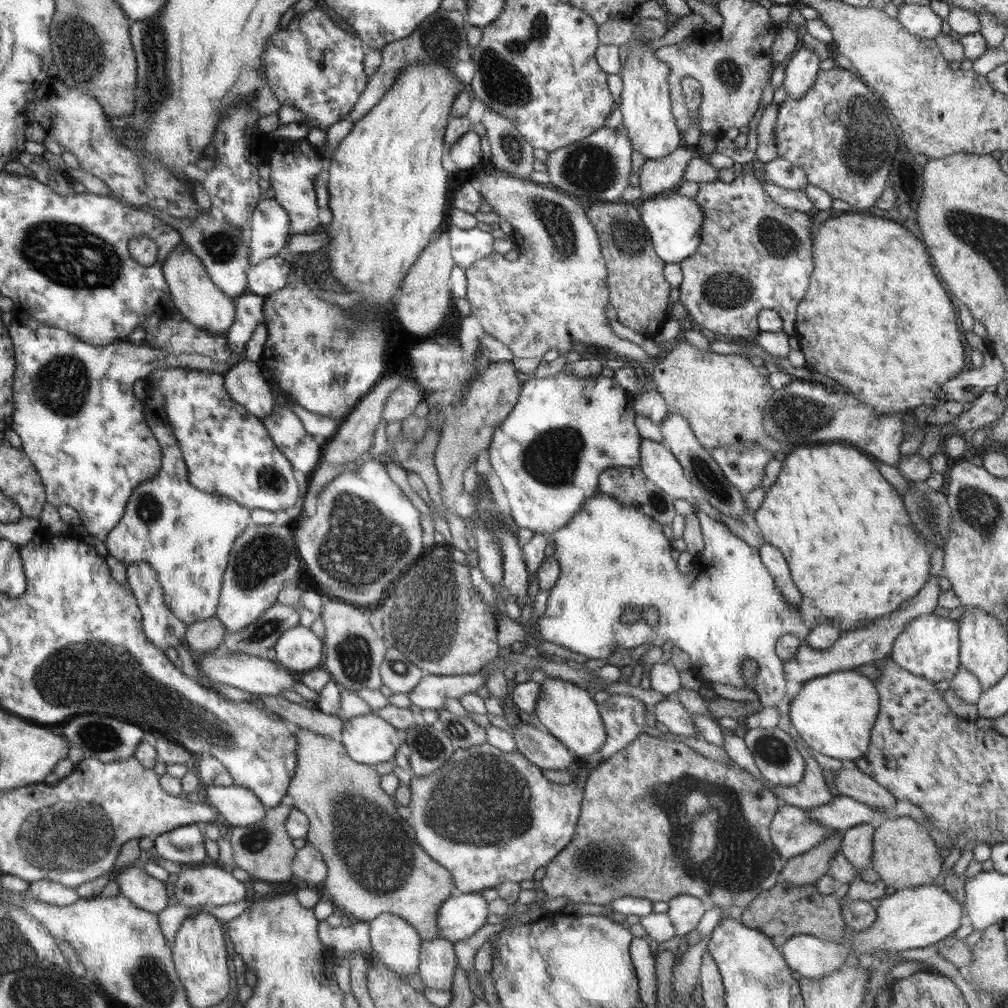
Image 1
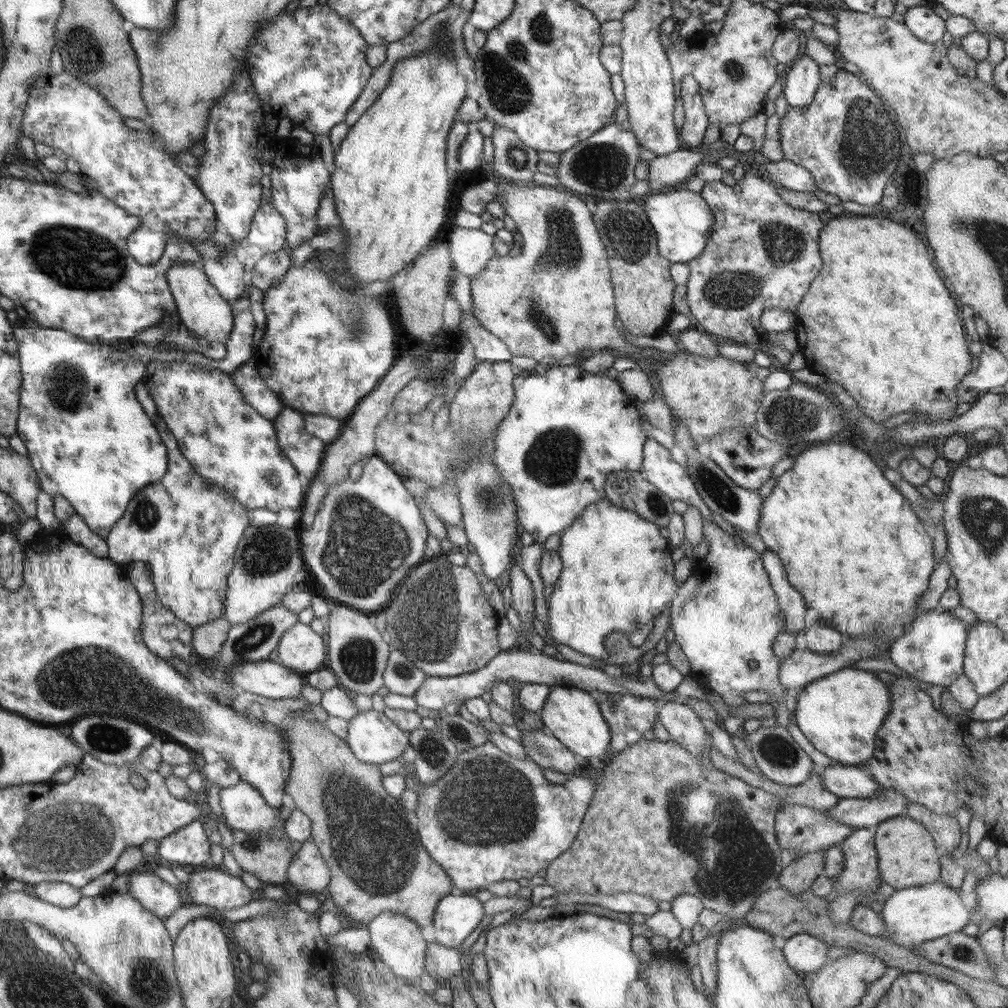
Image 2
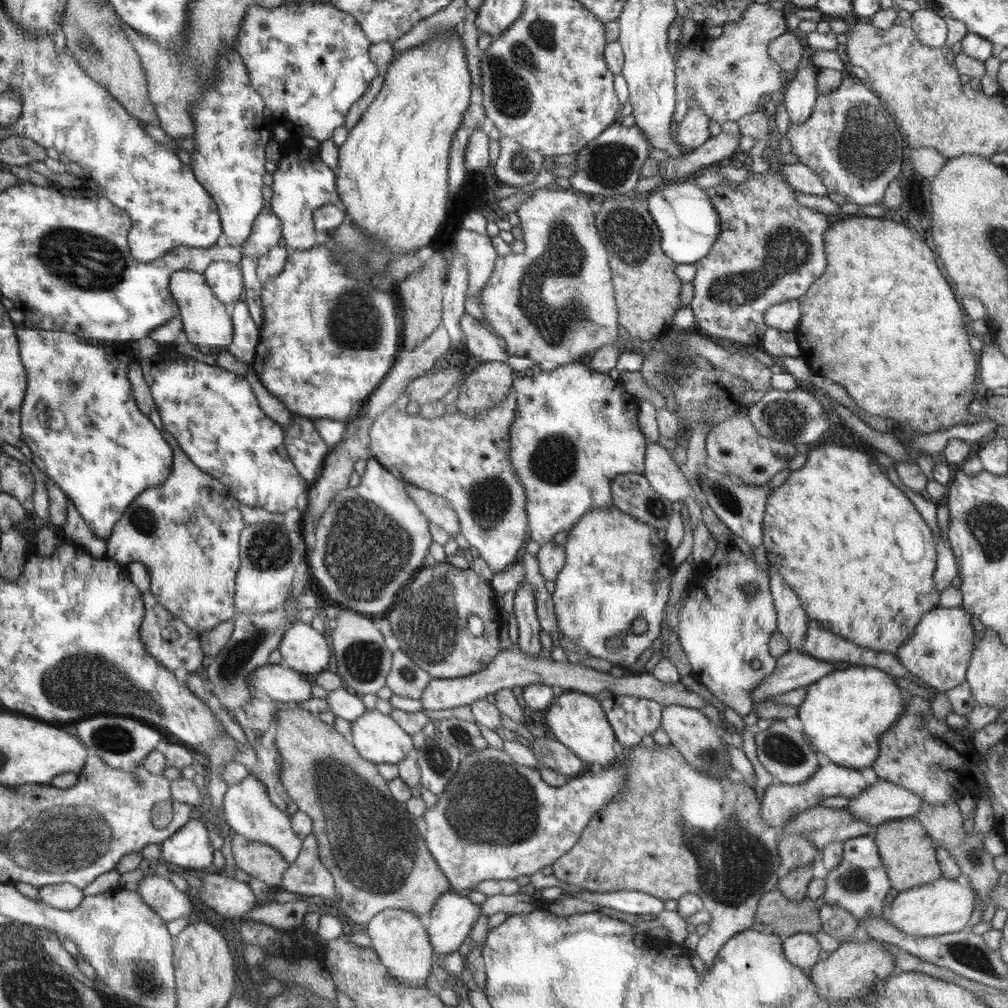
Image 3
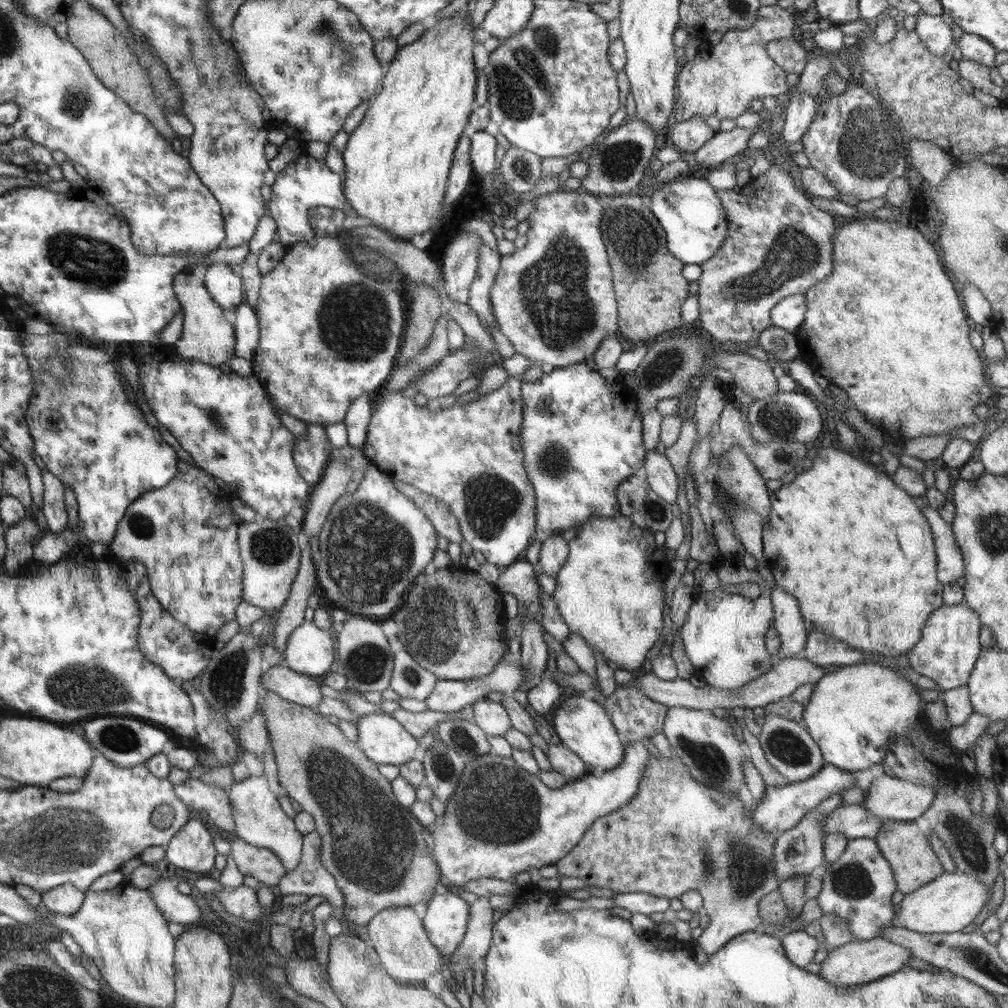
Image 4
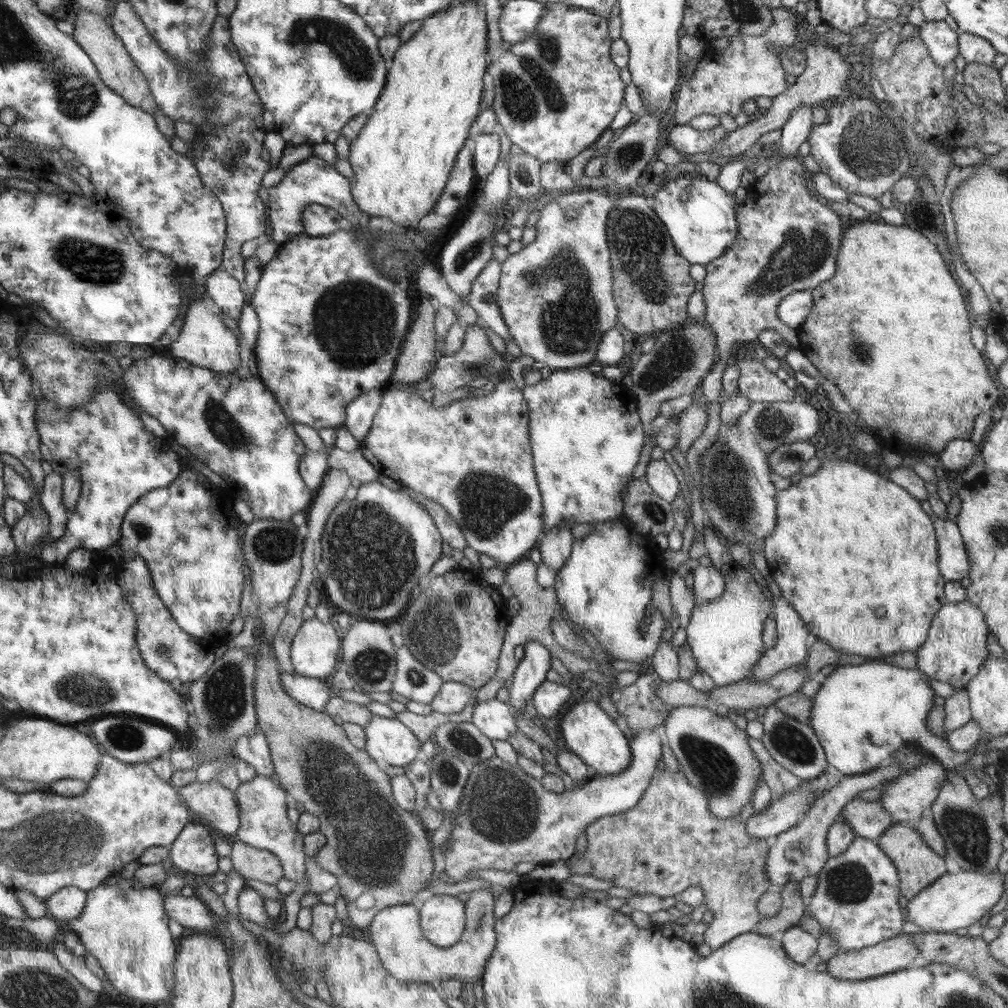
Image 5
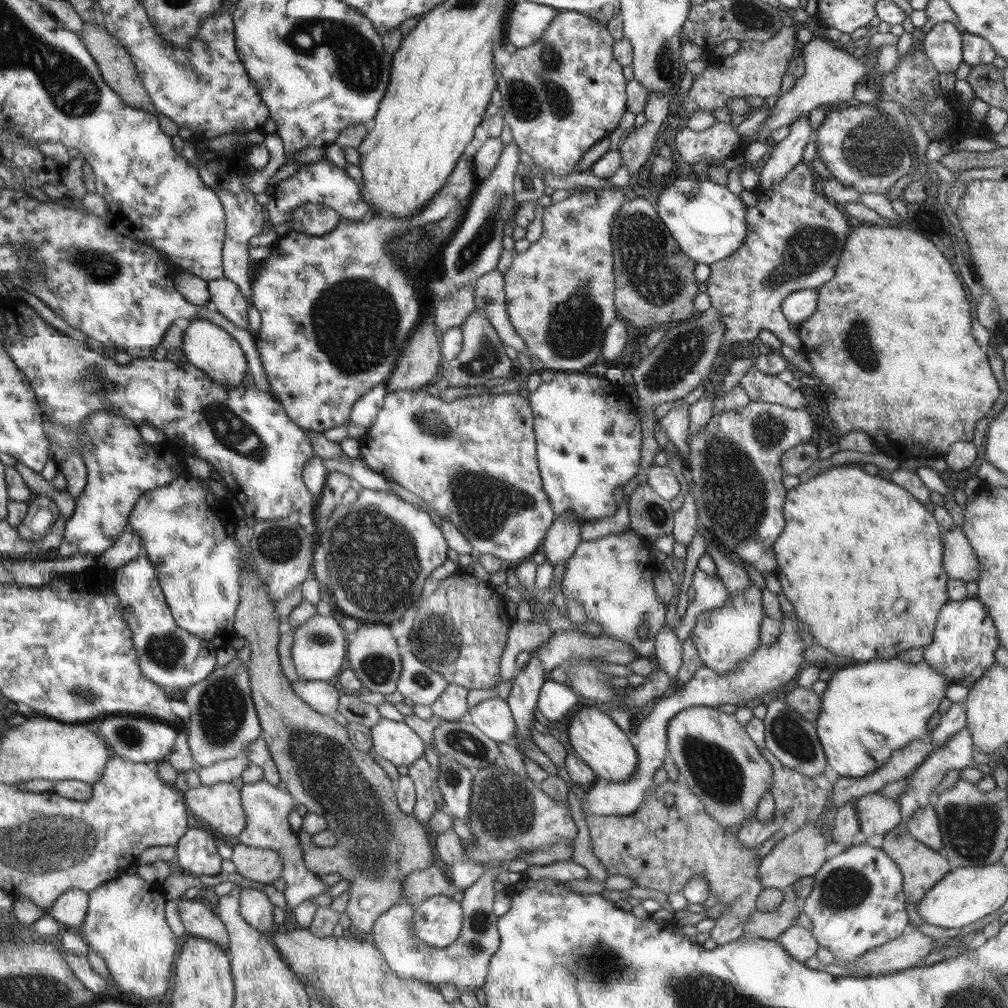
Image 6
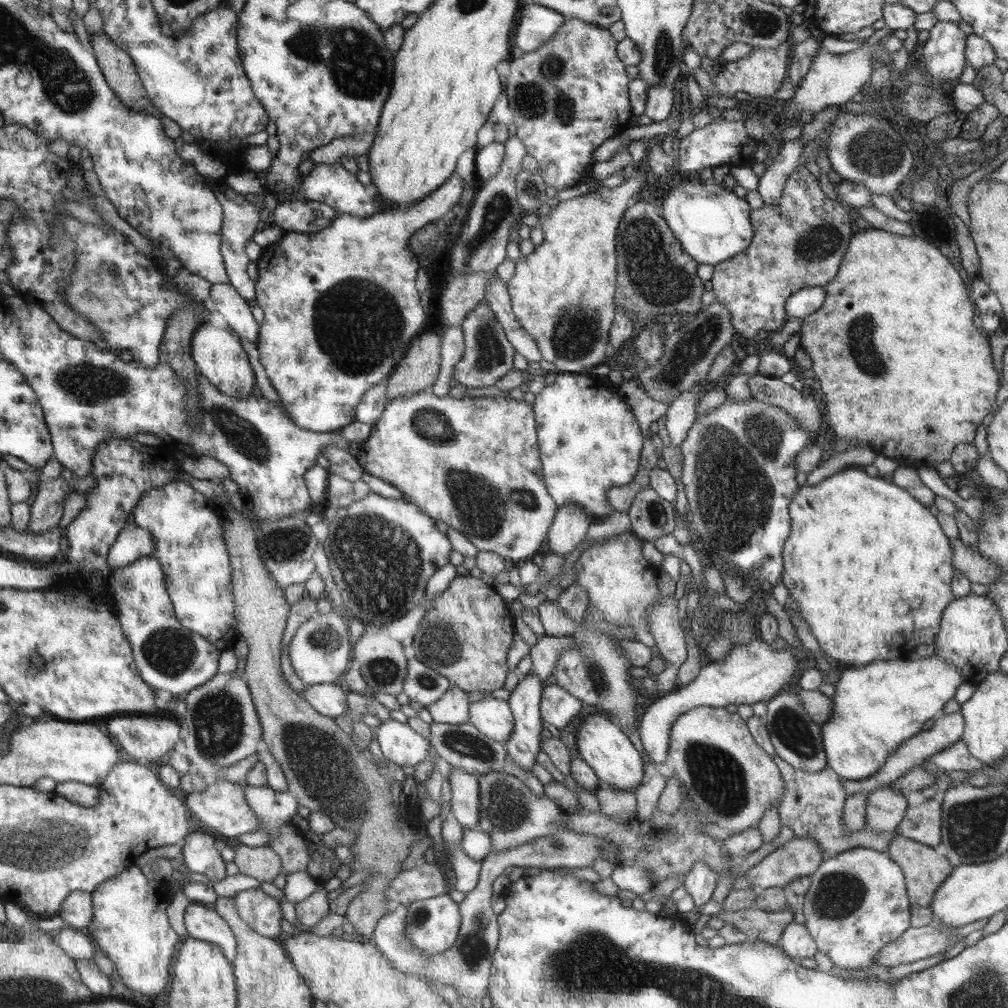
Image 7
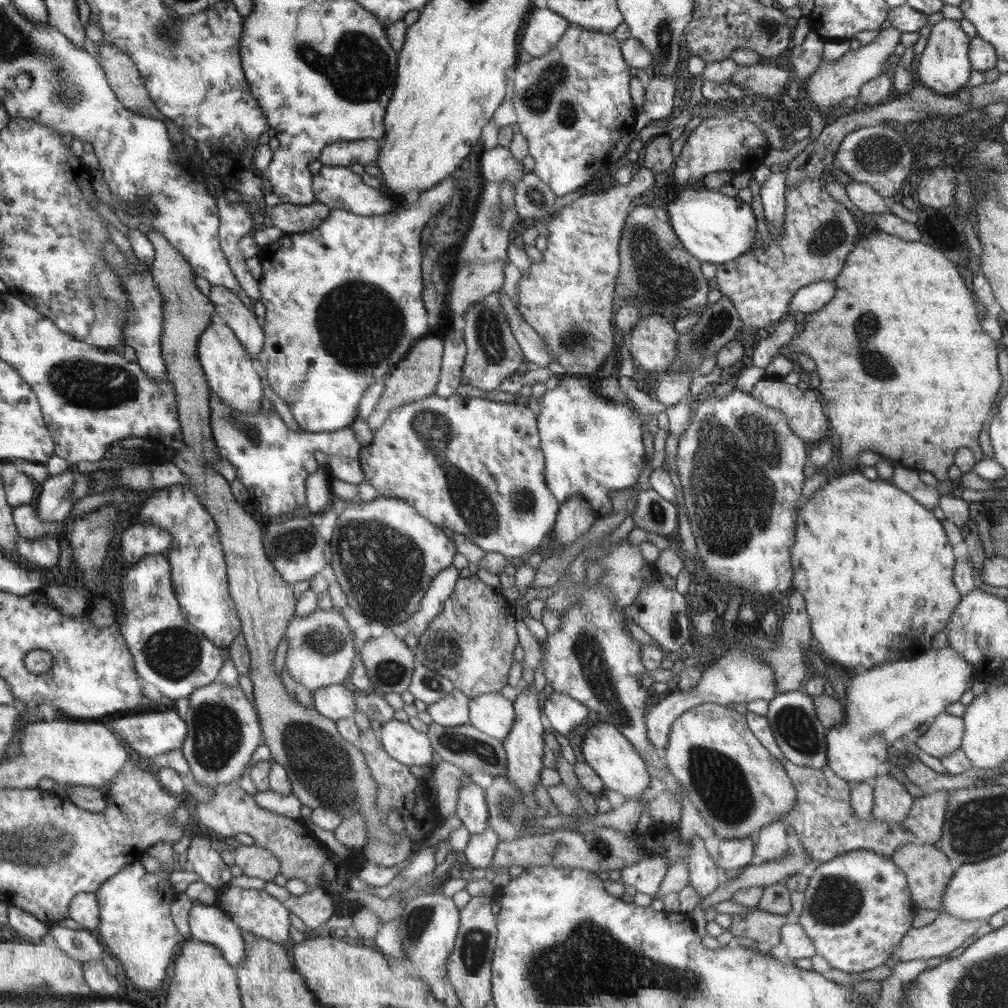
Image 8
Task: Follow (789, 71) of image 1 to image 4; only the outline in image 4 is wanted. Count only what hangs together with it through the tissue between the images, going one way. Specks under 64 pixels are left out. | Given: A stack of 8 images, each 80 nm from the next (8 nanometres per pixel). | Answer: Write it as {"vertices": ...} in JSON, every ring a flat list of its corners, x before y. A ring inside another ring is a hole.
{"vertices":[[794,92,786,105,786,120,783,126,785,142,798,142,807,131,817,113,815,98,806,92]]}

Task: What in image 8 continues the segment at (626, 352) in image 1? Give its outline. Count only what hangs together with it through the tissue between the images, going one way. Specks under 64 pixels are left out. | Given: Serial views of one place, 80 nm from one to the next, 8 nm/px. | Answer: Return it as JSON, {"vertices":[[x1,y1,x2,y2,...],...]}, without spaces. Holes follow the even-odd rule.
{"vertices":[[640,166,632,180,625,185,612,186,605,192,585,193,570,204,546,218,548,230,547,248,541,253,541,261,533,258,529,269,518,279,518,308,522,319,540,335,552,353,552,358,566,370,565,376,594,377,610,359,614,348,614,292,619,275,619,242,626,217,632,208,632,200,642,196,654,184,656,172]]}

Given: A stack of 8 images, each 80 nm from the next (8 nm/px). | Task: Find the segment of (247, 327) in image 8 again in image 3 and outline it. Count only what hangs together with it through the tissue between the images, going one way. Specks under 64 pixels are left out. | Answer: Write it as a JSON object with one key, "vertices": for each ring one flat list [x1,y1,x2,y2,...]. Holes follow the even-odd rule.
{"vertices":[[230,261,210,263,204,272,210,288,217,294,222,304,232,304,244,300,245,281,240,265]]}

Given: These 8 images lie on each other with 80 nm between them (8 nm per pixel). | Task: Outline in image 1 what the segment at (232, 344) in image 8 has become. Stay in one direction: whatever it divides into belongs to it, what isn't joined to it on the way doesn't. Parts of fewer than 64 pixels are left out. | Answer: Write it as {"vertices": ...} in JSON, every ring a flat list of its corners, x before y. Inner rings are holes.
{"vertices":[[182,242,177,250,165,260,164,275,169,284,169,292,172,295,172,305,192,324,198,328,214,334,228,336,228,326,236,322,236,301,226,296,222,289,218,288,201,257,191,251,187,243]]}

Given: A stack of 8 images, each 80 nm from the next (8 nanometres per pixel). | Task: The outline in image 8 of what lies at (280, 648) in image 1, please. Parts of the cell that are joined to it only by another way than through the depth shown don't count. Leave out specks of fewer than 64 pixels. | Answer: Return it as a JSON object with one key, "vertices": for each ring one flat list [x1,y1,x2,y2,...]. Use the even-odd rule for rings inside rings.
{"vertices":[[318,607,304,618,295,615,283,638,286,638,288,643,285,659,287,671,312,693,319,688,341,684,350,676,356,656,355,636,352,636,350,626,344,620,344,615,340,614,340,610,324,610]]}

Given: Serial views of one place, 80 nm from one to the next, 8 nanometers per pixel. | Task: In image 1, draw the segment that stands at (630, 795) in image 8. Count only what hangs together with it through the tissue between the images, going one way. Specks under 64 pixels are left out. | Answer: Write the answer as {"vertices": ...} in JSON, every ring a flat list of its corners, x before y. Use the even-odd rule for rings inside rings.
{"vertices":[[548,677,539,685,541,691,537,698,535,712,540,722,546,726,546,730,565,744,580,761,586,754,598,752,606,740,606,729,592,693,584,687,558,677]]}

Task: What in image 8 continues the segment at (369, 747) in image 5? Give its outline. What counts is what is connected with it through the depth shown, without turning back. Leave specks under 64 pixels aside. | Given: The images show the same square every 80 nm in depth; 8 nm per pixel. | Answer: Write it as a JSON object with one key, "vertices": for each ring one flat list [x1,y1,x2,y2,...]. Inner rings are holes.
{"vertices":[[392,719,381,726,381,743,386,752,400,764,430,766,433,745,426,733,418,732,410,724]]}

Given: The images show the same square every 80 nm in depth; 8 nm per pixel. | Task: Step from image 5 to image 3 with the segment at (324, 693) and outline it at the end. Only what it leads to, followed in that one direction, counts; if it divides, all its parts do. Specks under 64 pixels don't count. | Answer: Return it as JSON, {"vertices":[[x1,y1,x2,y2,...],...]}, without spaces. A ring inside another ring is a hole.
{"vertices":[[268,663,256,670,256,674,250,675,249,684,254,690,261,690,278,703,298,704,312,698,310,690,315,684,311,677,294,669]]}

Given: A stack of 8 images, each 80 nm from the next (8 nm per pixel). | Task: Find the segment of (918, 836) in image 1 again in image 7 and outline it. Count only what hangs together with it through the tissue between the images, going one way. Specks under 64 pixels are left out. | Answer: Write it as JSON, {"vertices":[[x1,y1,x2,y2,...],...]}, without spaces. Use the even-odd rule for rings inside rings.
{"vertices":[[894,833,894,840,892,840,892,844,888,844,886,853,905,874,905,889,911,905,929,907,934,900,934,893,938,890,938,887,954,870,953,864,934,847,925,846,897,833]]}

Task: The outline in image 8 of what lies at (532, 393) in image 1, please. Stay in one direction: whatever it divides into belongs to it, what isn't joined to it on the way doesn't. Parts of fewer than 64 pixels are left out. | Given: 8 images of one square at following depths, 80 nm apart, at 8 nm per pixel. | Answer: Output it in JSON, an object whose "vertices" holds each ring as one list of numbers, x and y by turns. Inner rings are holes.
{"vertices":[[567,375,561,377,558,386,546,389,540,397,540,414,537,426,541,449,545,458,545,481,554,498,566,502,571,496,583,499,599,516,612,512,610,492,622,492,634,488,644,467,646,450,642,443,642,424,638,413,628,405,600,396,591,385,592,377]]}

